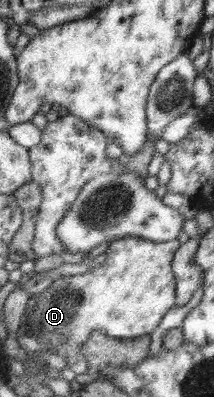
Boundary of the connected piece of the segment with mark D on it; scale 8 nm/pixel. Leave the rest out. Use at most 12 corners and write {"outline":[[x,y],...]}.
{"outline":[[118,238],[104,264],[32,295],[21,332],[77,374],[83,343],[154,331],[177,239]]}

